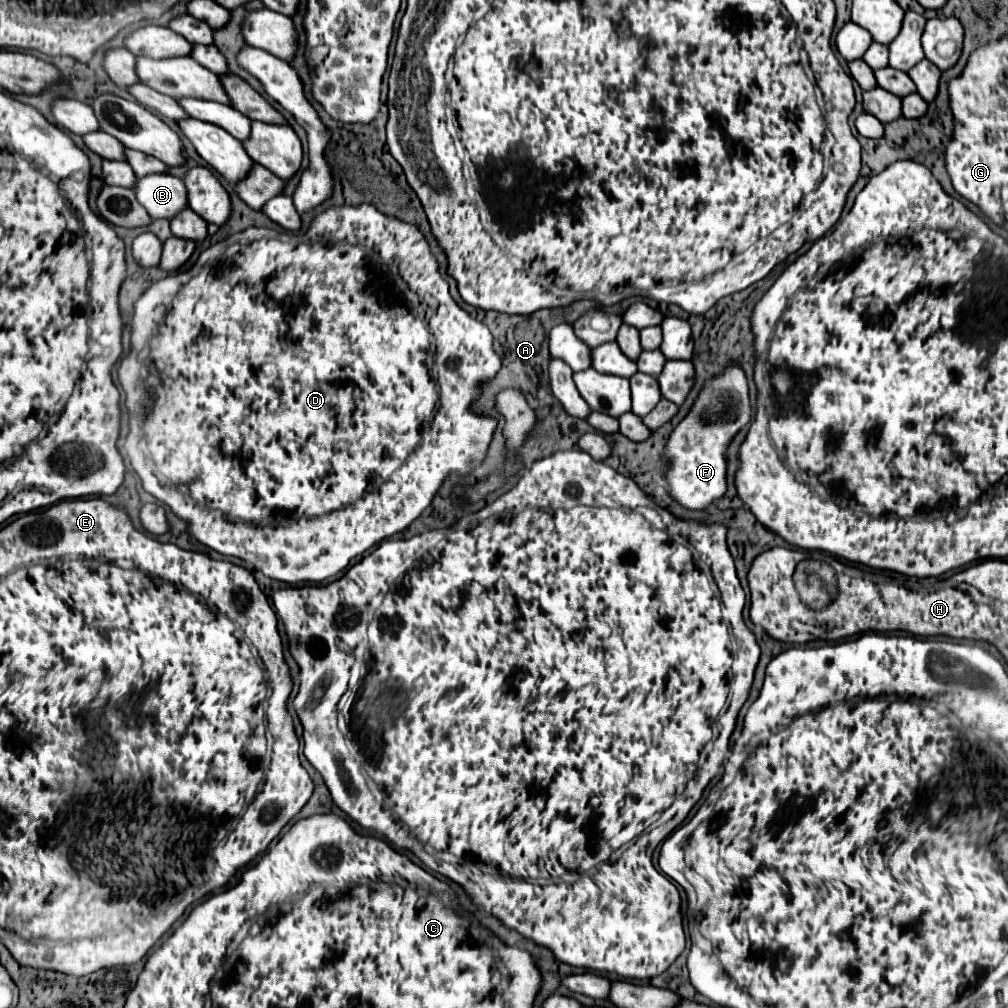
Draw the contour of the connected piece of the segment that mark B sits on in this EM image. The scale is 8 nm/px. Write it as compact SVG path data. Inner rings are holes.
M152 173L140 177L132 189L138 203L142 203L152 219L172 219L188 205L182 179L168 173Z

